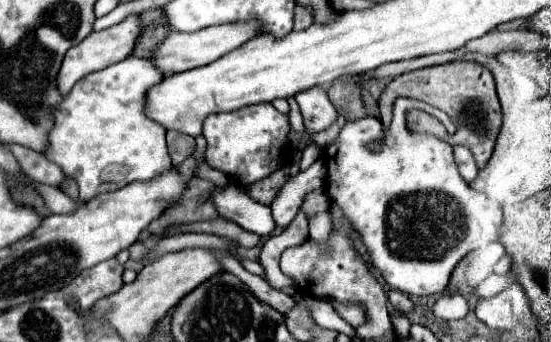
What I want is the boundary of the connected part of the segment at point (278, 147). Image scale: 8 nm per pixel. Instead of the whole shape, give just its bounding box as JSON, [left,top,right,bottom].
[204,104,290,186]

